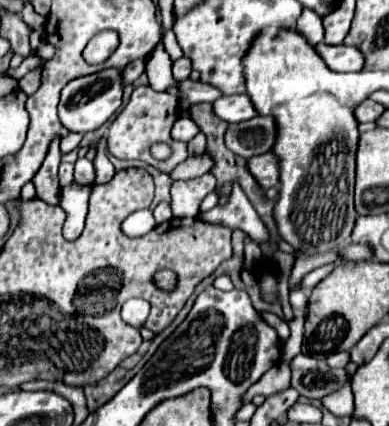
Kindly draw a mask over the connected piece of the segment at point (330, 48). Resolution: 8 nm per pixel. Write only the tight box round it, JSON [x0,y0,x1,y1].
[317,43,365,71]

